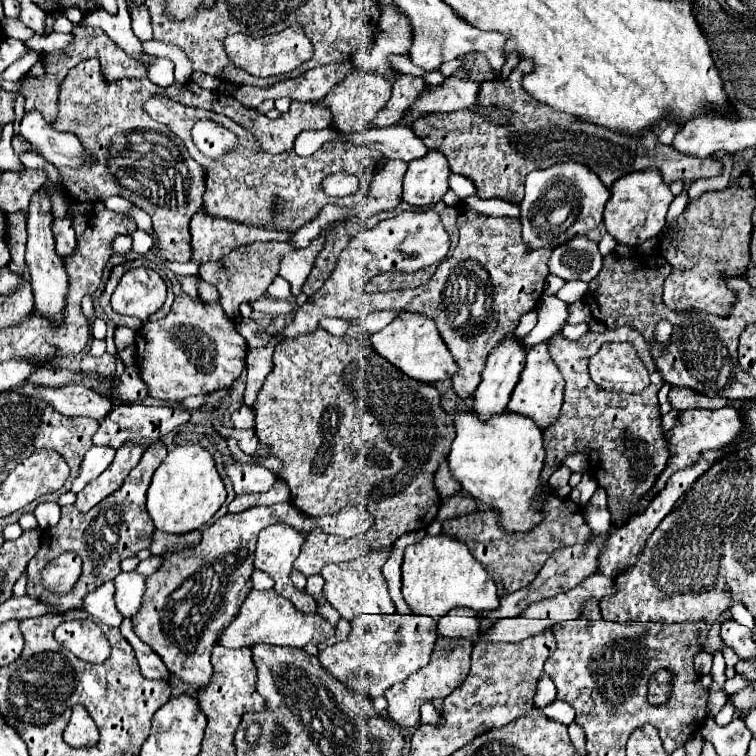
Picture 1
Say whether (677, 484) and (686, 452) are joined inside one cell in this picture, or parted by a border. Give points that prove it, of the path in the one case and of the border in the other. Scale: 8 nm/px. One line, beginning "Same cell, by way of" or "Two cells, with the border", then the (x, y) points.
Two cells, with the border (652, 497), (656, 496), (666, 486), (668, 479), (676, 471), (692, 468), (696, 465), (702, 458), (702, 453), (706, 451), (719, 451), (726, 447)

